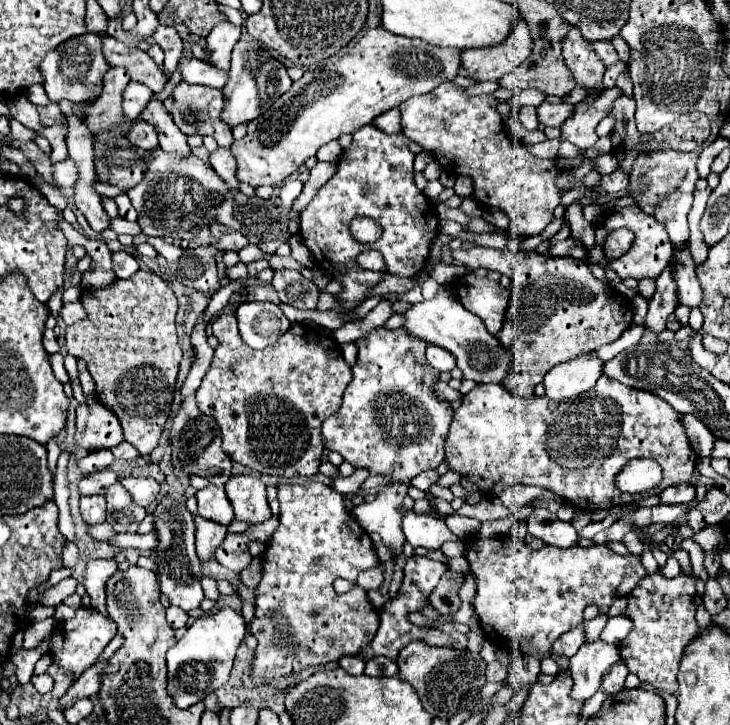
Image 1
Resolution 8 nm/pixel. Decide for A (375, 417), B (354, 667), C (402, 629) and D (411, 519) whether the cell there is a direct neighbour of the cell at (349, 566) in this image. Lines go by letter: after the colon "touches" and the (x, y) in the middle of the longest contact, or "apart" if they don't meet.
A: touches (359, 523)
B: touches (347, 655)
C: touches (374, 635)
D: apart

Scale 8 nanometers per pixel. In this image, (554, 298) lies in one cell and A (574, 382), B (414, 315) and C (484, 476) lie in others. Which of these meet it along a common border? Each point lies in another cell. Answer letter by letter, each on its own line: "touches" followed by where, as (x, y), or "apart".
A: touches (566, 361)
B: touches (510, 352)
C: touches (515, 394)

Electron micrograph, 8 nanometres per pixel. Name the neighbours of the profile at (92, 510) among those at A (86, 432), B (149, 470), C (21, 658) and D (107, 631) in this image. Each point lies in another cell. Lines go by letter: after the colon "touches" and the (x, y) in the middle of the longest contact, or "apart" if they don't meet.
A: apart
B: apart
C: apart
D: apart

